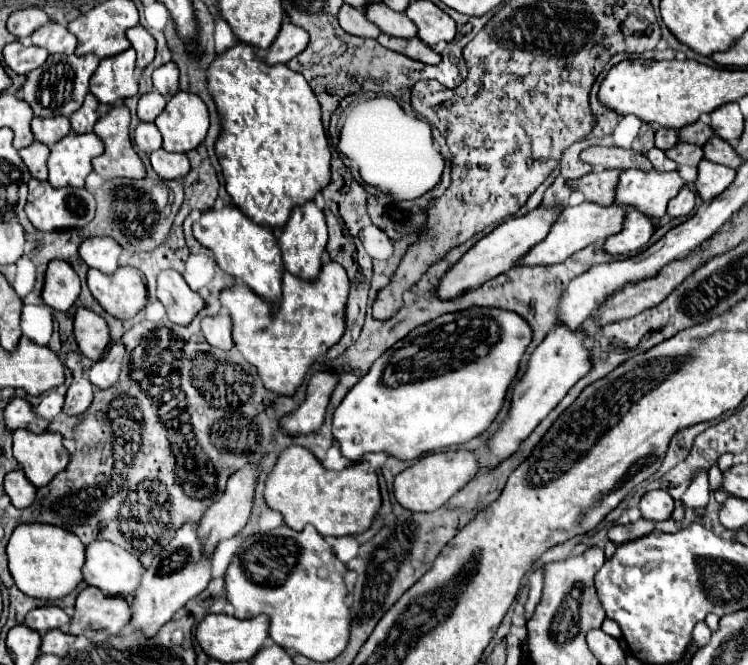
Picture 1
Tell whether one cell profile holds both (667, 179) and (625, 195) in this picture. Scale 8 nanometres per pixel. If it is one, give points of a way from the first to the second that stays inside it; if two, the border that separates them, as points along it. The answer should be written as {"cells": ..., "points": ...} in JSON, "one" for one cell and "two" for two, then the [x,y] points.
{"cells":"one","points":[[648,194]]}

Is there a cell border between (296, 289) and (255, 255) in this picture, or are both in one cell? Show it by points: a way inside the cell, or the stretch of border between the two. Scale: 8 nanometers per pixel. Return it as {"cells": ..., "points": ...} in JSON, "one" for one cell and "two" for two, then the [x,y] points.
{"cells":"two","points":[[238,283],[243,283],[249,290],[257,294],[259,298],[265,300],[265,302],[278,304],[282,300],[284,271]]}

